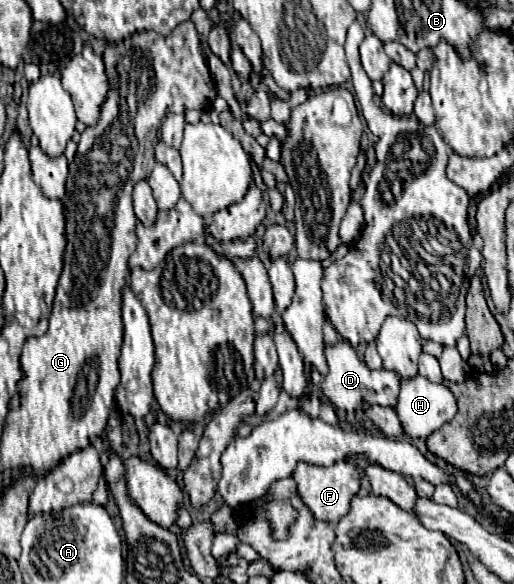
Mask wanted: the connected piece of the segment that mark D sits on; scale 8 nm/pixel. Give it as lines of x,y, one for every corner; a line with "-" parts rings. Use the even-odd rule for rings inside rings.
338,340
336,344
324,344
324,356
328,362
328,374
320,374
314,366
310,366
310,382
338,408
338,410
362,410
366,412
370,406
386,406
396,408
396,400
400,394
400,374
394,370
370,370
366,362
362,362
356,350
348,344
348,340

